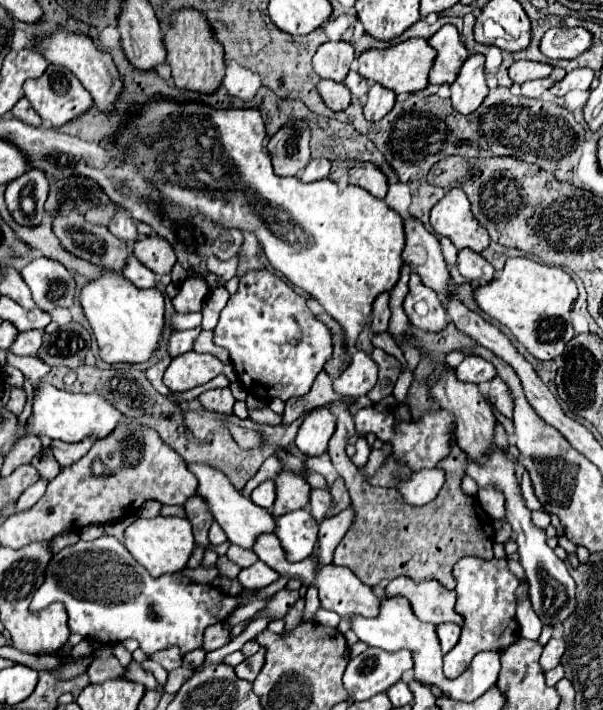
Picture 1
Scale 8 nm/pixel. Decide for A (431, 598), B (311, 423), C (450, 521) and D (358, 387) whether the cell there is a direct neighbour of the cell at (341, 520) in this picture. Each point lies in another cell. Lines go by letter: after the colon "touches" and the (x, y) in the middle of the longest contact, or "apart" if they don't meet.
A: apart
B: apart
C: touches (346, 533)
D: apart

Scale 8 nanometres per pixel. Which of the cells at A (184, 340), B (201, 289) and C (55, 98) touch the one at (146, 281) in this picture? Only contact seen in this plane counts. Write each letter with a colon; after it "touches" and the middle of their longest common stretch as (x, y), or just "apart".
A: apart
B: apart
C: apart

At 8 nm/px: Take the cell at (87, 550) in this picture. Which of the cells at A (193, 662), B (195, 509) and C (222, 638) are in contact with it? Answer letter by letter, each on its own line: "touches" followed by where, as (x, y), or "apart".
A: touches (192, 649)
B: apart
C: touches (205, 628)

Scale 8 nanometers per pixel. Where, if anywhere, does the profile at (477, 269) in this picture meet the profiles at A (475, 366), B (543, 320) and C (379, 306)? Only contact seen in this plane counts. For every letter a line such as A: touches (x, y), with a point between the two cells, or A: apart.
A: apart
B: touches (489, 281)
C: apart

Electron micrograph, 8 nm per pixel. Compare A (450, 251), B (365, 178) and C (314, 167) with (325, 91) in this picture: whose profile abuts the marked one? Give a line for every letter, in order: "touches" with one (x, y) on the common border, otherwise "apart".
A: apart
B: apart
C: apart

